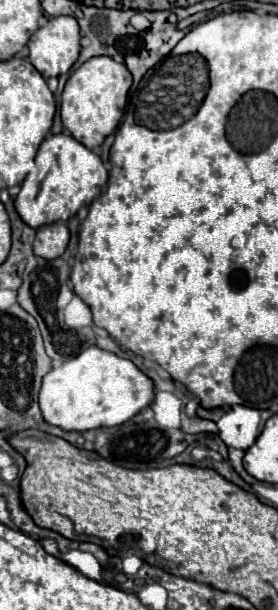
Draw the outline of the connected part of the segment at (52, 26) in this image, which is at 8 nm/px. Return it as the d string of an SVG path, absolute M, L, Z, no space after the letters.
M50 17L28 41L32 65L44 79L68 73L80 53L80 27L74 17Z

